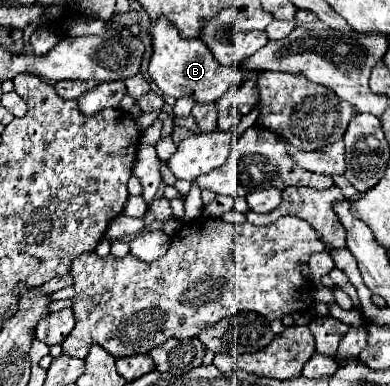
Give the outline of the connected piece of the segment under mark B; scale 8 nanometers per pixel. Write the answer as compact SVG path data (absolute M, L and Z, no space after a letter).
M161 17L149 25L149 35L151 35L151 43L153 43L149 75L157 83L157 87L169 97L177 99L183 95L191 95L199 103L213 103L219 97L223 97L231 85L241 83L241 79L243 79L239 67L219 65L201 39L179 37L177 29L165 17Z

